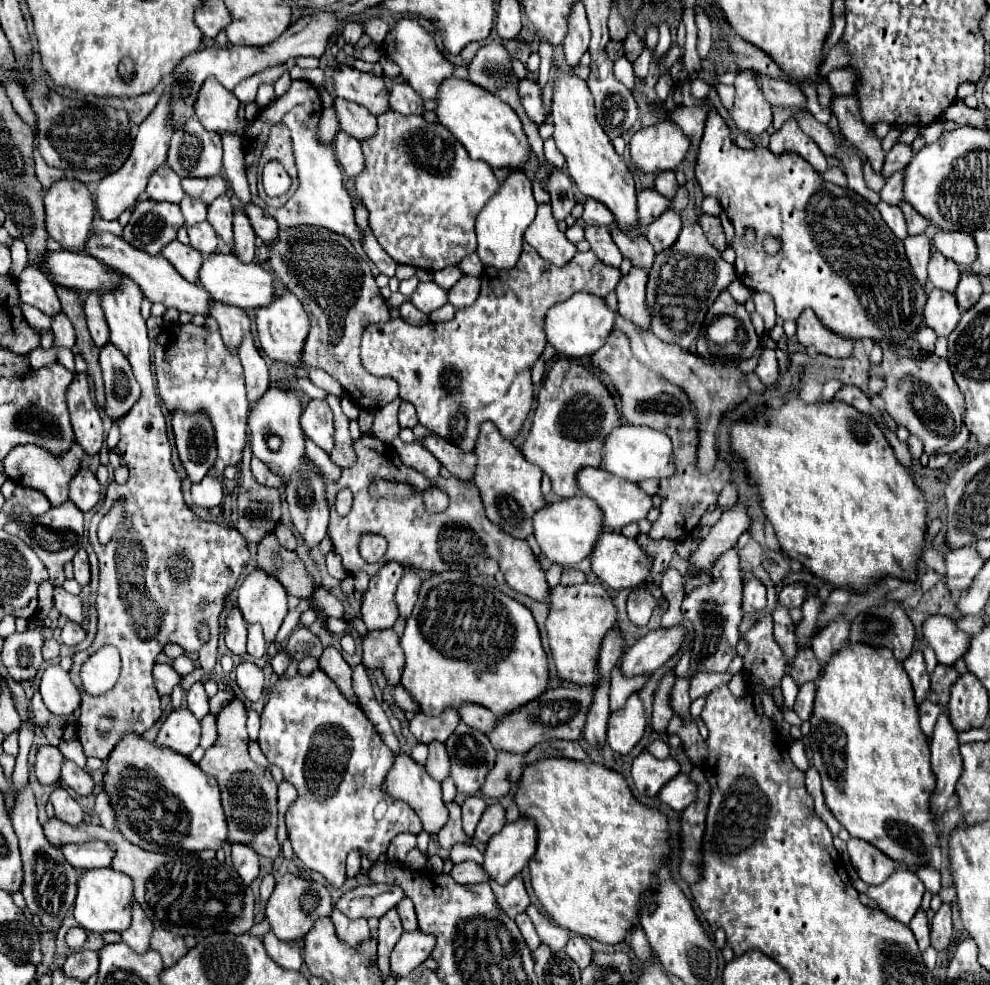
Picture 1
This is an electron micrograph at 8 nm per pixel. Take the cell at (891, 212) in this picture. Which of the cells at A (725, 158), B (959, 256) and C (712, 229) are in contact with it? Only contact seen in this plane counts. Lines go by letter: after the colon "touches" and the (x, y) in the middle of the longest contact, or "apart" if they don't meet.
A: touches (887, 225)
B: apart
C: apart

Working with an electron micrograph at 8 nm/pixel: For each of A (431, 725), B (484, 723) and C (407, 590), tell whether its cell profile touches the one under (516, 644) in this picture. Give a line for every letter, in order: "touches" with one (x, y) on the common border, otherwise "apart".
A: touches (441, 711)
B: touches (481, 705)
C: touches (416, 600)

